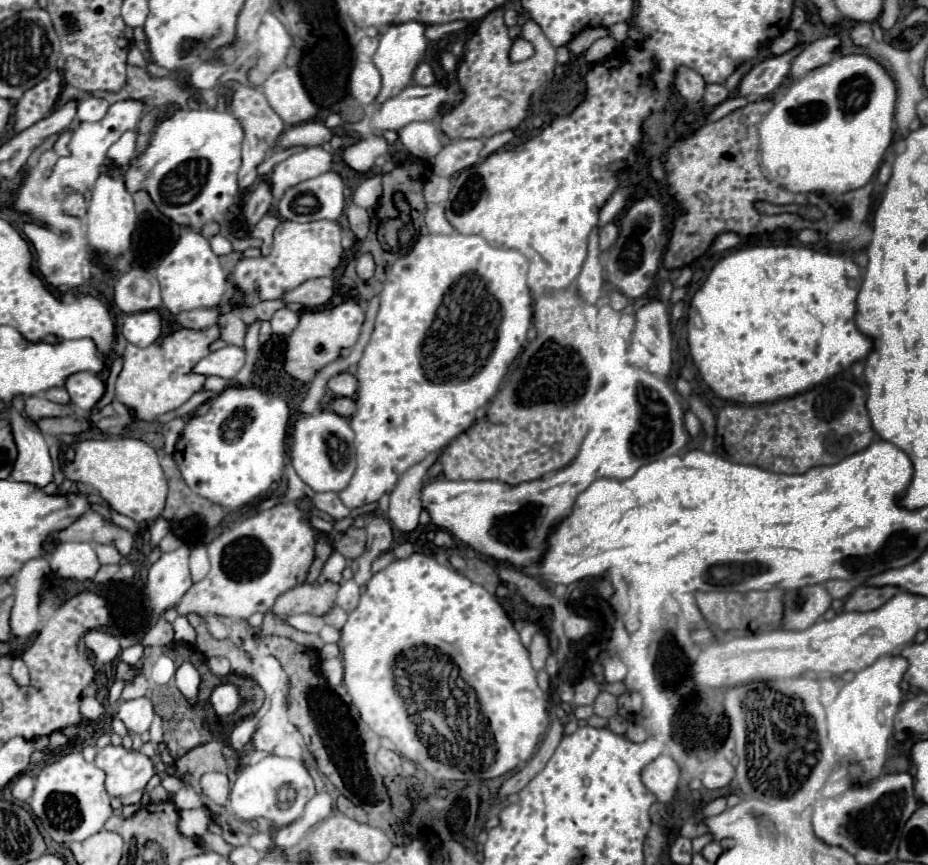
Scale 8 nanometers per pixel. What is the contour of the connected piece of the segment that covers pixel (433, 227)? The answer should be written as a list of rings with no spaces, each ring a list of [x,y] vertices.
[[[430,206],[424,220],[426,220],[428,230],[434,234],[454,234],[456,232],[456,230],[452,230],[452,224],[444,218],[442,206]]]

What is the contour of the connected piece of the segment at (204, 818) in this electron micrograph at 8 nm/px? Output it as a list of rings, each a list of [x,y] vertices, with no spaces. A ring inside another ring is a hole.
[[[200,808],[179,810],[176,820],[178,820],[178,832],[182,832],[184,836],[190,836],[192,840],[200,838],[210,824],[210,816]]]

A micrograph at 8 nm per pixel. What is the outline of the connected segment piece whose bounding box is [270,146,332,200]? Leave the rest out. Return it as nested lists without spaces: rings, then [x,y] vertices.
[[[320,146],[300,150],[274,168],[270,178],[272,194],[278,200],[286,188],[316,178],[328,170],[332,170],[332,154],[328,150]]]

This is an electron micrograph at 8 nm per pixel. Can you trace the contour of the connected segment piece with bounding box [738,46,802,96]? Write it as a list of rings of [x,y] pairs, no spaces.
[[[802,46],[782,54],[782,56],[772,56],[766,58],[762,62],[758,62],[756,66],[750,68],[750,72],[742,78],[740,88],[738,88],[738,96],[748,96],[748,94],[764,94],[770,96],[788,76],[790,70],[790,60],[802,50]]]

